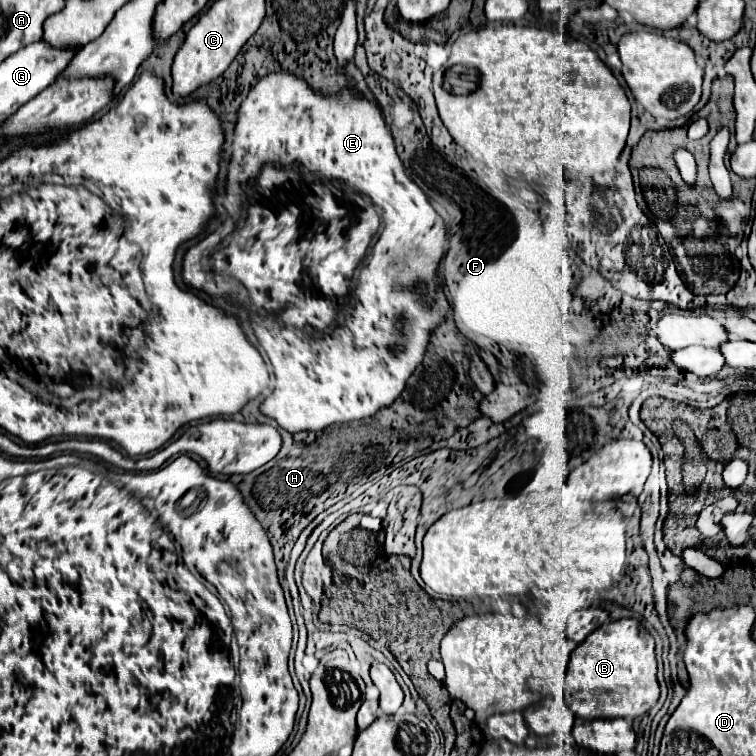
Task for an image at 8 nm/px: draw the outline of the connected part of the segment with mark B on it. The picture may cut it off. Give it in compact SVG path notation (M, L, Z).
M636 618L602 624L572 652L564 684L564 700L580 720L636 718L646 714L656 704L658 696L654 638Z

